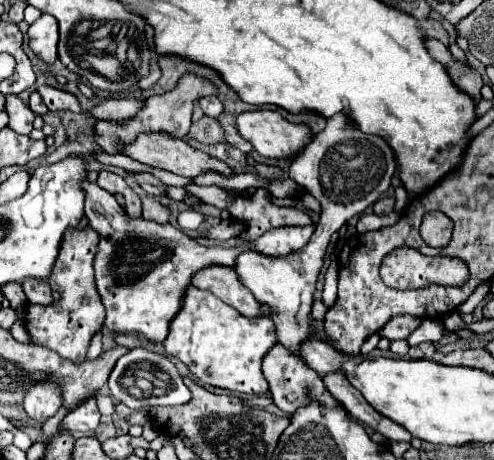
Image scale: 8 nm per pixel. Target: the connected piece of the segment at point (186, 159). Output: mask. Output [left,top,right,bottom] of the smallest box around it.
[123,133,235,179]

